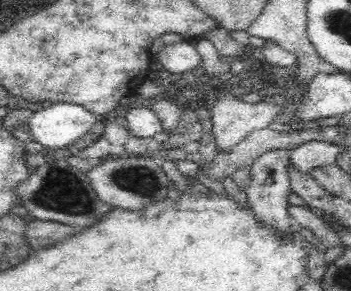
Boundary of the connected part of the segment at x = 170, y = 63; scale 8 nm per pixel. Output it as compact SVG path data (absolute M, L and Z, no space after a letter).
M185 40L172 45L162 46L152 52L153 59L160 62L162 68L172 74L196 71L202 64L202 58L196 51L195 42Z

